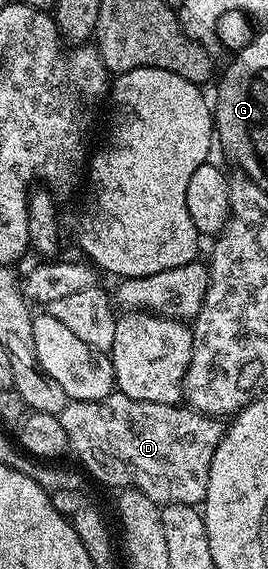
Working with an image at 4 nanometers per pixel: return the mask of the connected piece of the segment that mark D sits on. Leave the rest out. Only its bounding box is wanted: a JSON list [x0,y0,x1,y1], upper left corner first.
[58,391,225,507]

